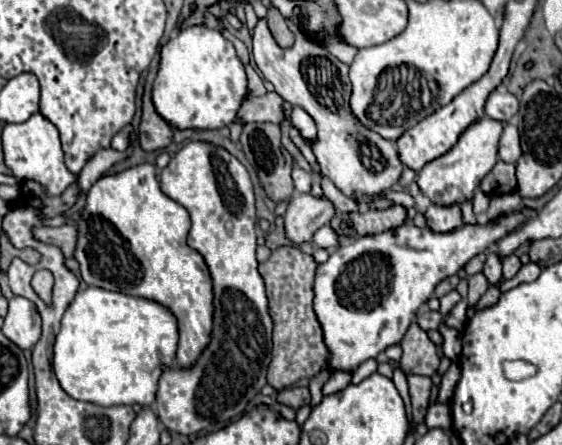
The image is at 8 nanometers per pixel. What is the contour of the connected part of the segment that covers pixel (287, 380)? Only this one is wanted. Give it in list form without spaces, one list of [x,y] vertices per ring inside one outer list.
[[[283,246],[273,250],[271,258],[259,264],[265,280],[269,312],[275,320],[273,328],[273,358],[267,372],[267,382],[279,392],[291,388],[299,380],[311,380],[325,364],[327,348],[323,344],[321,326],[313,312],[313,278],[317,264],[311,256],[303,254],[297,246]]]

